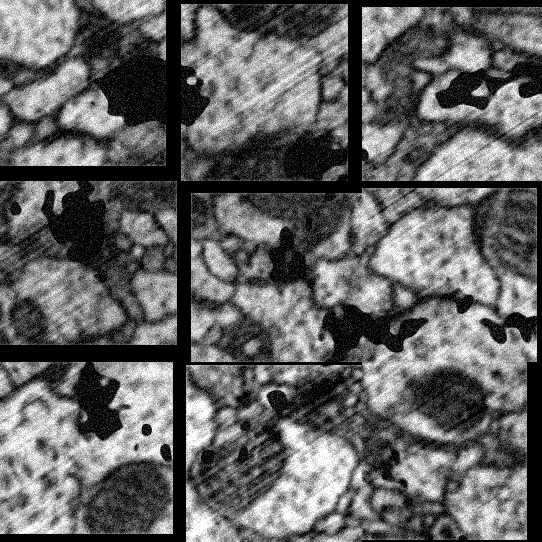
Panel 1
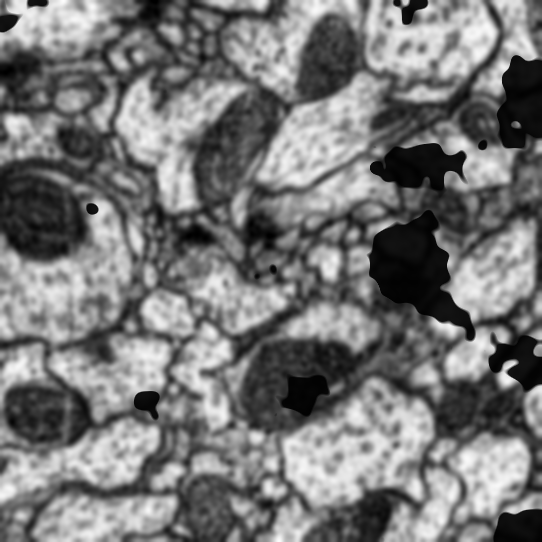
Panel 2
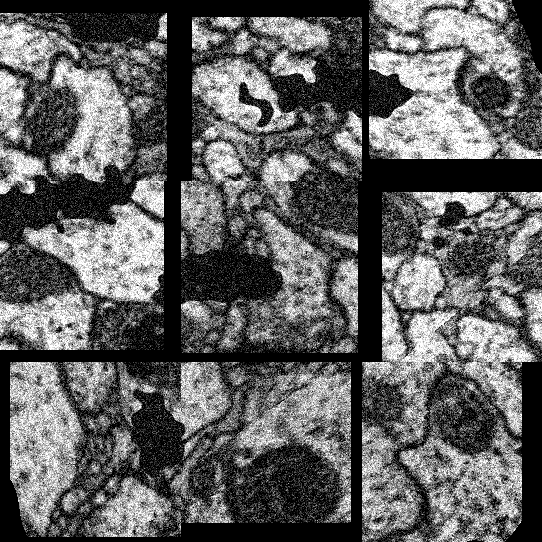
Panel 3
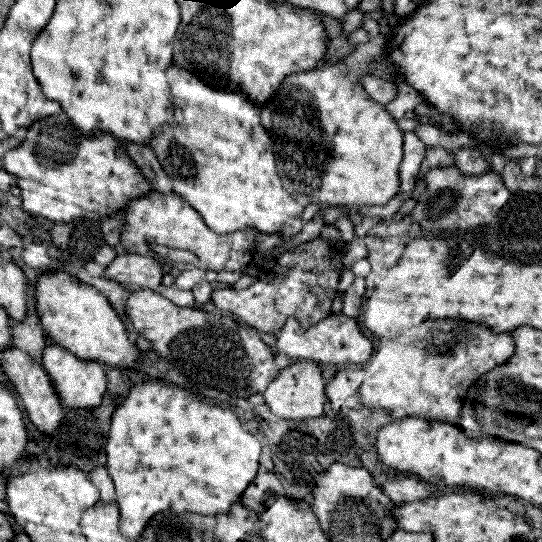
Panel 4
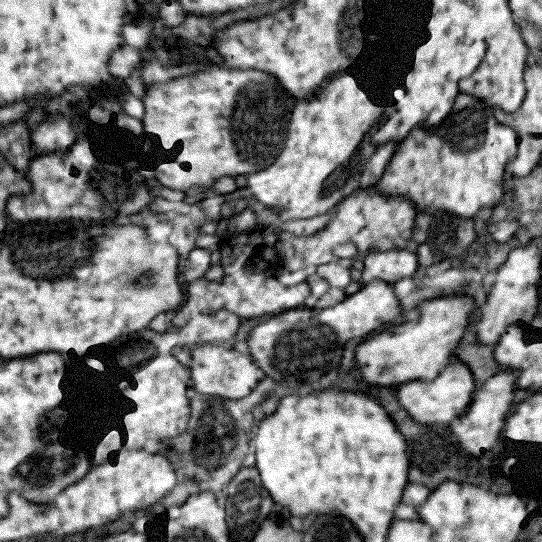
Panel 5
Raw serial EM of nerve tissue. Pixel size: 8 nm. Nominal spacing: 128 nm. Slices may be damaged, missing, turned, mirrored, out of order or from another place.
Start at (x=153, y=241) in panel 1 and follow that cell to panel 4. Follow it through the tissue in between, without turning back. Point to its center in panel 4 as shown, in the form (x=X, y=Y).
(x=136, y=271)

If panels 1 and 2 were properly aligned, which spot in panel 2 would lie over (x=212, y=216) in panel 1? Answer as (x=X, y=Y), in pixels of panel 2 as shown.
(x=351, y=314)

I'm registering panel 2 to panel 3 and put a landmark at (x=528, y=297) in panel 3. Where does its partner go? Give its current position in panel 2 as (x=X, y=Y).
(x=159, y=510)

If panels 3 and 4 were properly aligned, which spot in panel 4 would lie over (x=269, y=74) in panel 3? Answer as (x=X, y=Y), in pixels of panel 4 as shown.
(x=57, y=337)

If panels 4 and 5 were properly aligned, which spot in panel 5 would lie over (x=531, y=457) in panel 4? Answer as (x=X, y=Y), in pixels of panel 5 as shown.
(x=14, y=500)

